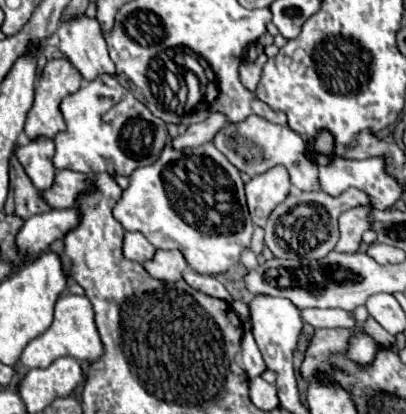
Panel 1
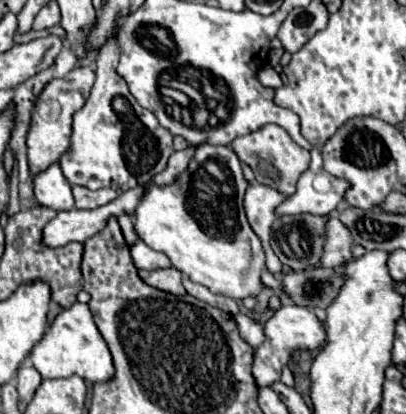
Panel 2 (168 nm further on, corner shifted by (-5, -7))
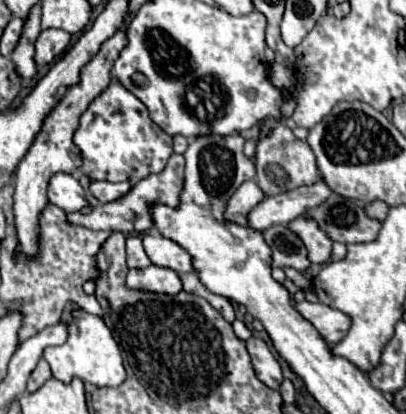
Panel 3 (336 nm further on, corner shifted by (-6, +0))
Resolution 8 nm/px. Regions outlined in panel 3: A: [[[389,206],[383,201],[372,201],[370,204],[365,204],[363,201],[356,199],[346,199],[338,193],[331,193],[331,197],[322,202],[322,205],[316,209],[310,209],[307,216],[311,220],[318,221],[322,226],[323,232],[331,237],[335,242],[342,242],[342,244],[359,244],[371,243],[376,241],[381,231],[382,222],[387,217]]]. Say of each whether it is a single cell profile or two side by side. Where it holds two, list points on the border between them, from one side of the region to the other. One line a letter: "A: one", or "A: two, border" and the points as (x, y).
A: two, border (366, 205), (364, 207), (365, 212), (381, 222)

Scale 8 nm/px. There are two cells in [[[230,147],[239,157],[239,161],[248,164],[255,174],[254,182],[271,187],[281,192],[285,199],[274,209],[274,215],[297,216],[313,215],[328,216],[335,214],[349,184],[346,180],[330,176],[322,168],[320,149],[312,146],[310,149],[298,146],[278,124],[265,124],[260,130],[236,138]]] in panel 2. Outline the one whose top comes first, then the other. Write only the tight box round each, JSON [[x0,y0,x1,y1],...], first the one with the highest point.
[[230,124,310,197],[274,146,349,216]]

